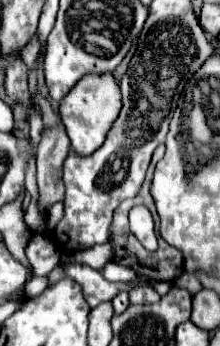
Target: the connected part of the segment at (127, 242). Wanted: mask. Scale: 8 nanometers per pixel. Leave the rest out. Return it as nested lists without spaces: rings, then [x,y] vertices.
[[[158,145],[154,155],[152,155],[152,161],[150,161],[150,167],[148,167],[148,173],[146,173],[146,179],[144,179],[144,185],[140,189],[140,195],[134,197],[134,199],[128,199],[124,203],[120,203],[120,207],[114,211],[114,223],[112,223],[112,247],[114,247],[114,253],[116,253],[116,263],[122,263],[122,265],[128,265],[136,271],[136,275],[142,275],[150,281],[174,281],[178,279],[182,273],[184,273],[184,259],[182,259],[182,251],[170,247],[160,235],[158,235],[158,243],[160,247],[156,251],[148,251],[142,247],[142,243],[136,239],[136,235],[130,231],[128,227],[128,211],[134,207],[134,205],[146,205],[152,213],[154,213],[154,221],[158,221],[158,215],[156,215],[156,207],[154,207],[154,199],[150,195],[150,183],[152,183],[152,173],[154,173],[154,165],[164,157],[164,151],[166,147],[164,145]]]

